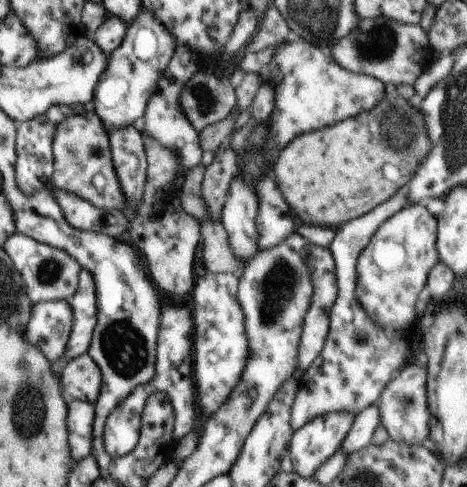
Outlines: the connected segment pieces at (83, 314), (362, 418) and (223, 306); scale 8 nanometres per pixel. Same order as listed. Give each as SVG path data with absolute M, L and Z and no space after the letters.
M80 271L78 288L68 301L73 310L73 327L62 359L70 360L87 352L97 323L96 287L91 272Z
M378 403L367 406L361 413L358 413L353 420L352 426L343 440L340 449L348 452L360 450L370 445L374 432L381 423L380 407Z
M206 272L197 278L187 299L195 322L193 368L196 388L200 408L208 414L214 414L236 388L249 357L245 314L237 297L238 285L239 276L235 274Z

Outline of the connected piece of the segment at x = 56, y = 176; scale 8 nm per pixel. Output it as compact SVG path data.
M95 110L77 111L59 123L55 130L52 148L55 169L51 178L51 190L59 188L72 191L101 209L120 210L127 206L111 157L109 134Z

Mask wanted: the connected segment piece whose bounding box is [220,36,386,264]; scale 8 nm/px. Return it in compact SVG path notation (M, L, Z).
M292 37L283 45L280 45L273 54L272 60L269 62L265 70L260 76L262 82L271 83L273 93L275 94L274 108L272 114L269 116L267 126L267 139L263 145L252 151L249 157L246 157L245 163L242 163L237 168L237 173L232 177L227 197L224 201L223 209L221 210L221 223L227 230L229 236L229 243L233 251L247 264L249 258L258 252L257 240L258 231L256 228L256 217L259 209L259 198L256 194L255 183L257 177L266 175L272 171L275 166L281 150L298 134L310 132L310 130L318 130L324 126L330 126L342 120L356 116L356 114L369 111L373 106L376 106L386 94L384 88L385 84L370 75L363 75L362 73L355 73L346 70L340 66L331 54L324 54L318 45L302 40L302 38Z

